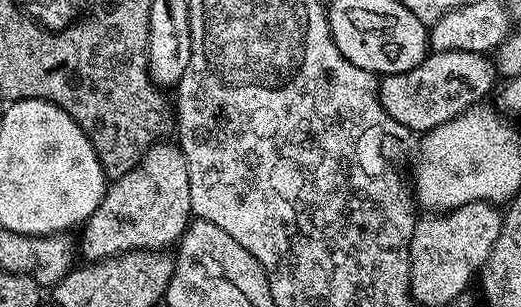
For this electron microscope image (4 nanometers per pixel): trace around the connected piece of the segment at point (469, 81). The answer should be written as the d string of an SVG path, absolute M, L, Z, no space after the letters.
M431 51L420 66L416 66L407 72L401 72L395 76L381 77L378 85L378 100L400 126L409 128L411 133L421 134L431 132L436 126L444 126L444 122L452 122L460 114L468 109L481 105L482 100L494 88L494 76L496 77L496 64L489 55L481 52L451 52Z

